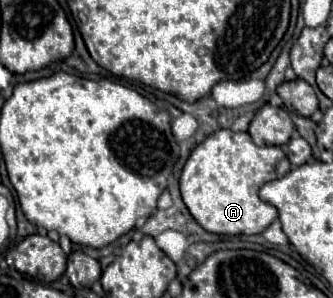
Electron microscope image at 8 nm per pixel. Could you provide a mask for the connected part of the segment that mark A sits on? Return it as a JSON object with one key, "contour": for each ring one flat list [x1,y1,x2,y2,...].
{"contour":[[217,130,207,136,189,156,183,172,181,172,181,196,185,206,189,208,191,216,207,230,218,235,256,235,261,234,277,216,277,208,263,202,259,198,259,188,265,182,283,178,291,170,291,162,287,160,285,152,279,146,255,146,247,132,231,132,231,130]]}

